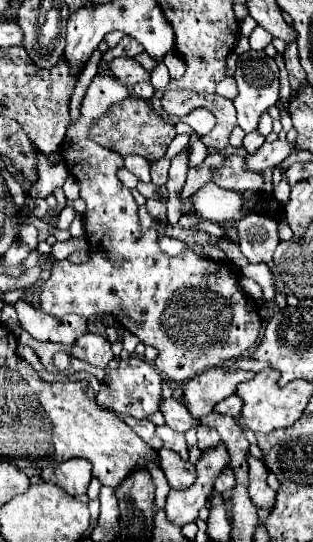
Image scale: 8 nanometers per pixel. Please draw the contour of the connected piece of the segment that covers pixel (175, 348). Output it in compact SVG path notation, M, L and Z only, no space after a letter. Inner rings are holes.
M98 73L98 75L92 79L92 83L90 83L90 87L88 87L88 91L86 91L86 95L84 95L84 99L82 99L78 121L72 123L72 125L68 125L68 129L66 129L66 137L64 137L64 141L62 141L60 155L62 155L62 159L64 159L64 163L66 163L66 169L70 171L70 175L72 175L72 177L78 181L78 185L80 185L80 197L86 201L86 233L88 233L88 243L90 243L92 261L76 265L76 263L72 263L68 259L58 260L58 263L54 265L54 269L52 269L50 279L48 279L46 283L42 283L40 309L42 309L44 313L48 313L48 315L54 315L54 317L62 317L62 315L68 315L68 313L76 313L76 315L82 315L82 317L86 317L86 319L88 319L90 315L96 315L96 313L110 313L110 315L114 315L114 317L122 323L122 327L128 329L130 333L134 333L144 345L152 345L152 347L158 349L158 357L156 357L154 363L156 363L156 369L158 369L166 379L176 381L176 383L184 383L184 381L192 379L194 375L200 375L200 373L202 373L204 369L208 369L208 367L220 365L220 363L230 361L230 359L244 357L244 355L254 347L254 343L258 341L260 327L262 327L262 319L260 319L260 315L258 315L258 309L256 309L254 301L238 291L238 271L236 271L236 267L234 267L232 263L228 263L228 261L216 263L216 261L212 261L212 259L206 259L206 257L196 255L192 249L186 249L184 253L180 253L180 255L176 255L176 257L168 257L168 255L164 255L164 253L160 251L160 247L158 247L158 243L156 243L156 229L154 229L154 227L150 227L150 231L140 233L138 205L136 205L136 201L134 201L134 197L132 197L132 191L130 191L128 187L124 187L124 185L120 183L118 175L116 175L118 169L124 167L124 157L122 157L120 153L112 151L112 149L106 149L106 147L102 147L102 145L90 141L90 137L88 137L88 127L90 127L92 119L100 117L110 105L114 105L114 103L126 99L128 95L130 95L128 87L122 85L122 83L118 83L118 79L114 79L112 75L100 75L100 73Z

